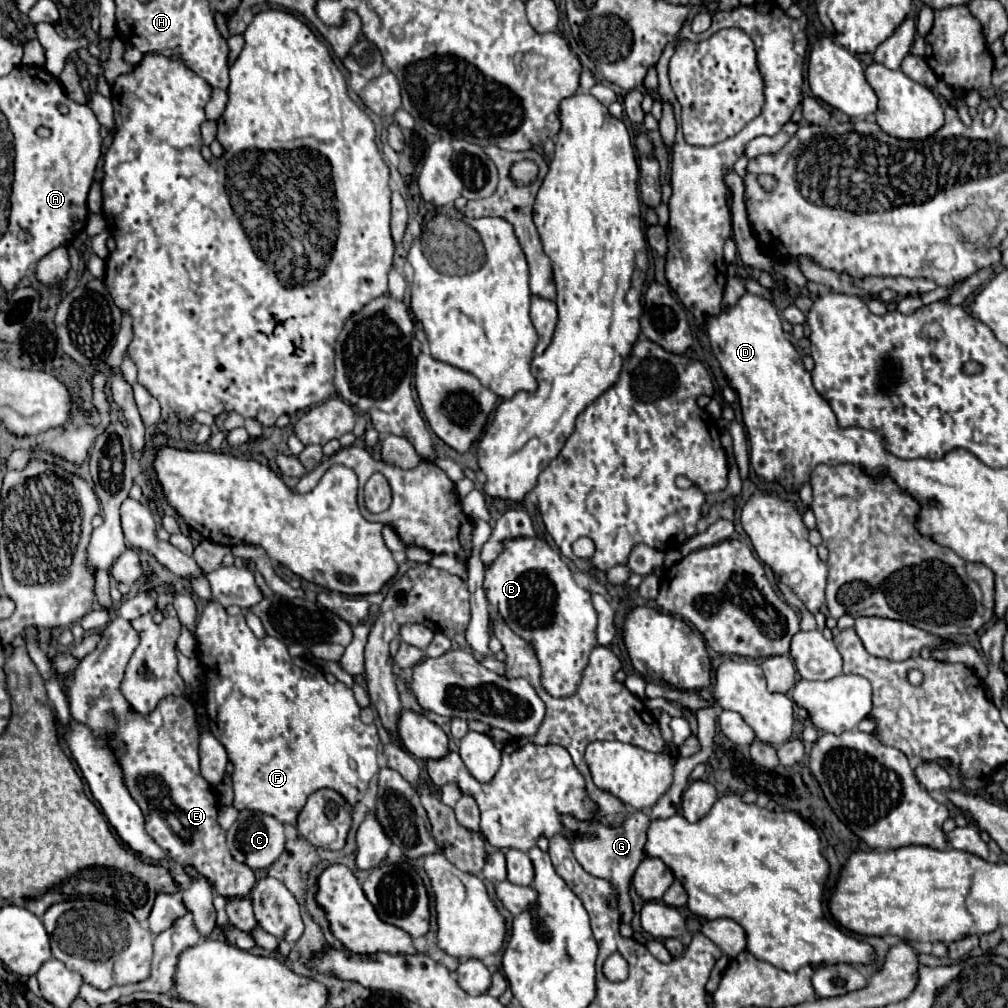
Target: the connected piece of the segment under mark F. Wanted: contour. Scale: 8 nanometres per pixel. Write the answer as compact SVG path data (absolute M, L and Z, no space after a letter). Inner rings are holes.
M209 602L197 622L197 646L199 646L199 662L203 666L203 676L201 676L201 690L199 690L199 702L201 706L207 710L207 724L209 724L209 730L211 734L223 744L223 748L227 750L227 758L229 762L235 766L235 772L233 772L233 788L235 788L235 802L233 806L237 810L253 810L253 812L263 812L263 814L271 814L273 818L277 818L279 822L283 824L291 824L295 826L297 824L297 816L299 816L299 810L305 806L305 800L309 798L311 792L319 790L319 788L331 788L331 790L337 790L349 804L357 804L369 784L369 780L379 772L379 764L377 764L377 748L379 748L379 734L377 734L377 726L375 724L363 724L361 718L359 718L359 704L353 696L353 692L341 684L341 682L335 682L335 684L329 684L323 676L323 672L311 664L311 662L305 662L305 660L299 660L295 664L295 660L289 656L287 652L287 646L283 640L275 638L275 636L263 636L263 638L257 638L251 628L247 626L245 622L245 616L243 614L237 614L237 616L231 616L227 614L227 610L219 604L219 602Z

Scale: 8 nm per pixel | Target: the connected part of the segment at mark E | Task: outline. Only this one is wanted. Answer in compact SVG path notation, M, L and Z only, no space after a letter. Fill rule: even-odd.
M115 618L103 628L97 648L84 658L79 658L77 674L73 674L73 692L65 690L67 700L69 700L71 718L75 722L87 726L91 730L93 738L107 740L107 748L113 752L117 764L121 766L123 782L125 782L129 794L143 810L147 834L165 852L169 852L169 856L175 862L179 862L183 866L193 866L199 874L211 878L217 886L217 894L221 894L225 898L249 896L249 892L255 884L255 874L247 864L241 864L231 856L231 852L225 844L225 830L217 822L217 812L219 812L217 796L213 792L213 786L199 772L199 730L195 726L195 710L193 710L191 702L185 696L181 696L181 698L165 696L165 698L161 698L161 702L157 704L157 708L153 712L139 714L131 708L131 704L127 702L127 698L121 692L125 668L127 668L127 662L129 662L131 654L135 652L137 644L139 644L139 634L123 618Z

